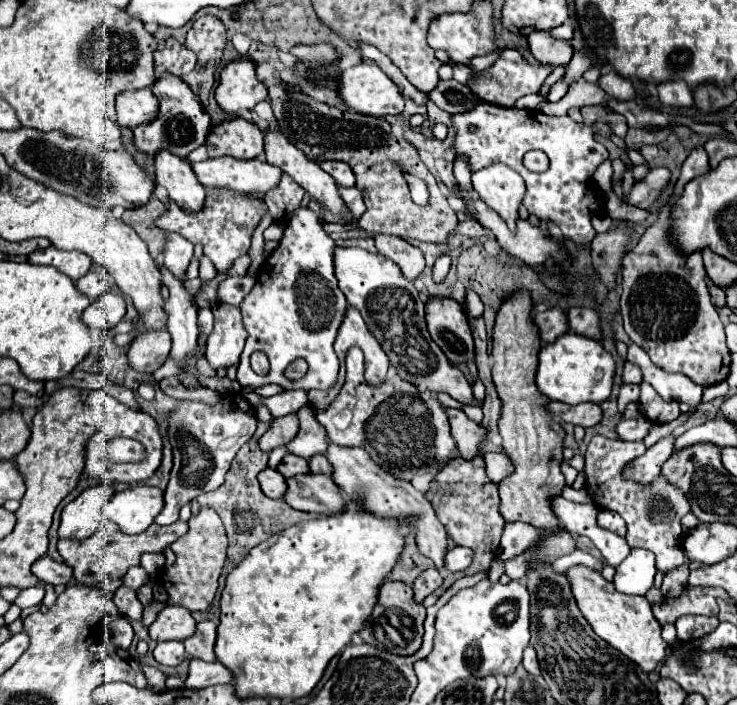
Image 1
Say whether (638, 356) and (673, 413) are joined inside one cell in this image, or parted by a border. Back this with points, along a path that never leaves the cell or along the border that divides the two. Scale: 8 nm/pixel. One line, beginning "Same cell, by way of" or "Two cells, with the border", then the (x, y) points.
Two cells, with the border (642, 382), (651, 385), (663, 399), (677, 401), (680, 404)

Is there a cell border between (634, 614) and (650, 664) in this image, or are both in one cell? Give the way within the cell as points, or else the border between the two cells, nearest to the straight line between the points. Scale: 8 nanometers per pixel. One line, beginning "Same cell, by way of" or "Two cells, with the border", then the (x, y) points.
Same cell, by way of (641, 640)

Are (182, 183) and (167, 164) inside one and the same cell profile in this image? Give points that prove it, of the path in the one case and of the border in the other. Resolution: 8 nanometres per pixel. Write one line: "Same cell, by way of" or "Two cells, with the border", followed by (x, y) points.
Same cell, by way of (176, 178)

